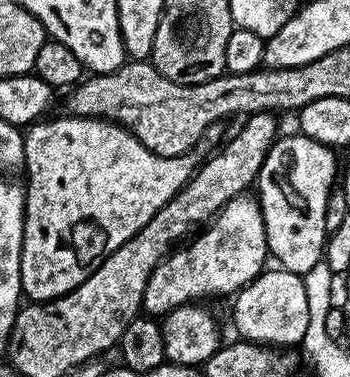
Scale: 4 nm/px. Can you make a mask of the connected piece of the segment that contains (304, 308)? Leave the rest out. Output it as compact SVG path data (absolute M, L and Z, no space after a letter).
M277 270L263 271L250 284L237 293L238 301L234 304L234 324L238 327L237 335L244 340L253 340L255 344L267 346L298 346L308 330L308 294L304 290L302 276L297 272Z

